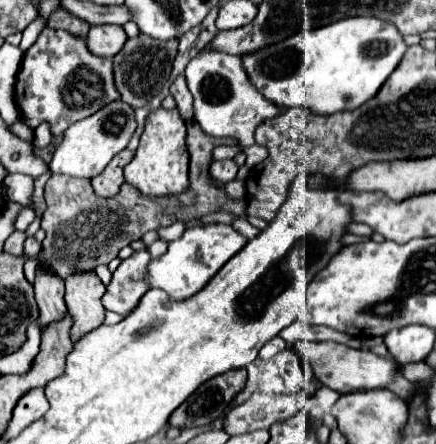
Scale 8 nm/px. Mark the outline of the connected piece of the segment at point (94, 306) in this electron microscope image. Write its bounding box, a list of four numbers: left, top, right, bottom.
[66,272,106,342]

